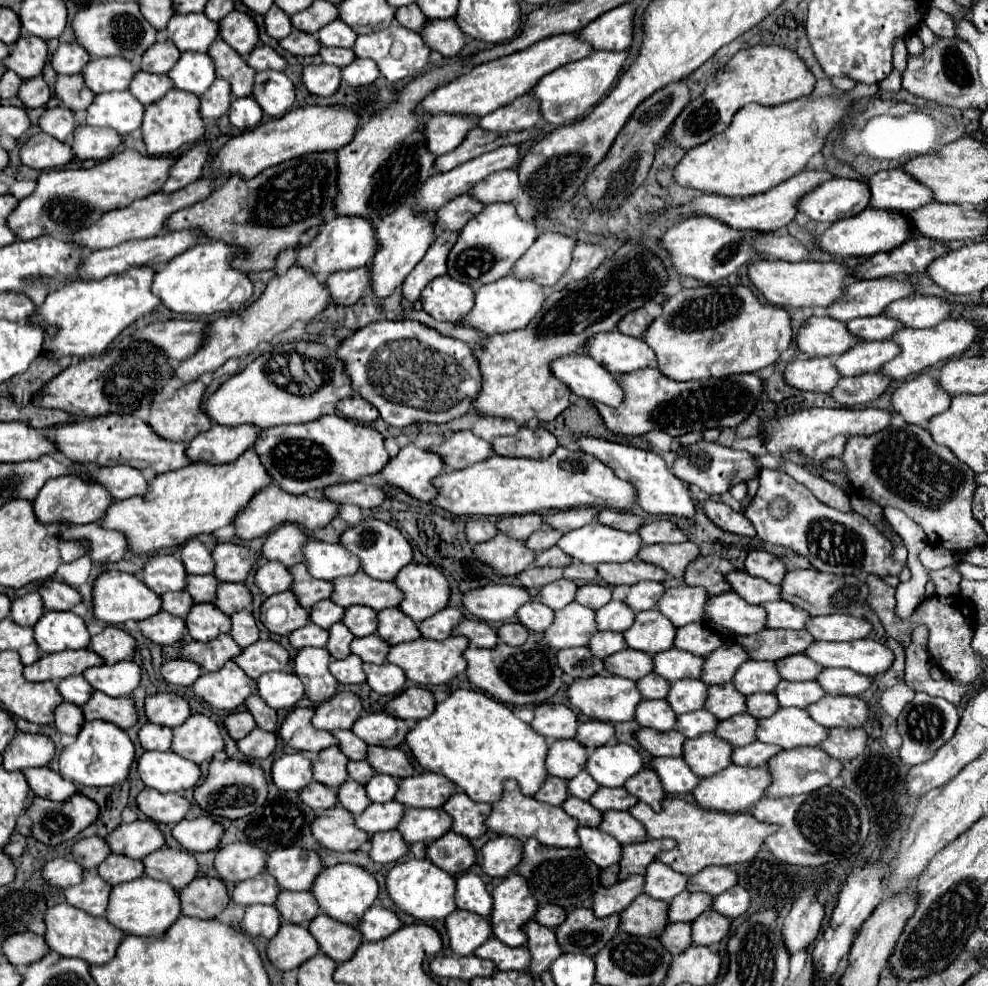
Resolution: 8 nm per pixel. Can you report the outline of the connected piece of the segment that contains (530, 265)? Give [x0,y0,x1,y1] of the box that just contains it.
[512,234,574,288]

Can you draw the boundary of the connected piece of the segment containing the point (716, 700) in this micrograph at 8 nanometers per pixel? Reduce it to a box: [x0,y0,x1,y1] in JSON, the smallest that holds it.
[706,684,746,720]

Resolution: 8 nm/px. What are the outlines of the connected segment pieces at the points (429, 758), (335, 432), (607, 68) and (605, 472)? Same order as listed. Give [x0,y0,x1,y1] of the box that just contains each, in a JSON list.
[[406,690,548,802],[252,414,390,494],[530,52,626,126],[434,446,636,518]]

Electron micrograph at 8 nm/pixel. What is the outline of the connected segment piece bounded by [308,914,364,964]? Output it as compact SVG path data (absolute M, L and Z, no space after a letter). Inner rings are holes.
M318 914L308 928L318 940L320 950L330 956L336 964L350 960L364 940L358 928L342 924L326 914Z

